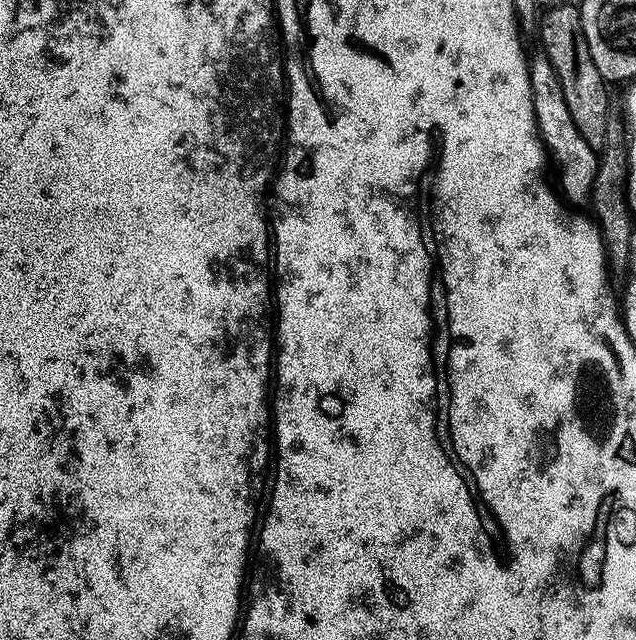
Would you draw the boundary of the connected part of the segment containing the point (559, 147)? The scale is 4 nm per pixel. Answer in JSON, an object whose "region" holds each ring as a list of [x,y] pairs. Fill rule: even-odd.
{"region":[[[550,70],[530,71],[532,83],[532,109],[536,115],[536,125],[540,131],[540,140],[556,164],[560,167],[559,187],[569,192],[576,200],[587,201],[597,183],[596,171],[600,164],[596,161],[597,149],[588,145],[586,138],[578,134],[578,126],[574,126],[574,118],[570,118],[570,106],[566,106],[566,97],[562,94],[562,82],[558,82],[558,74]],[[596,180],[596,181],[595,181]]]}

